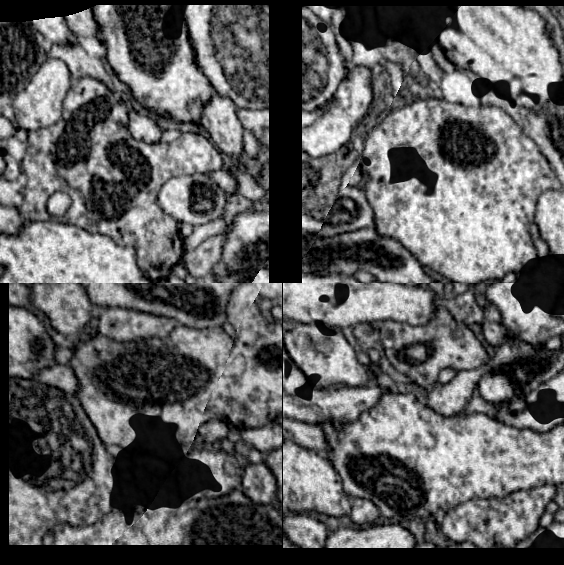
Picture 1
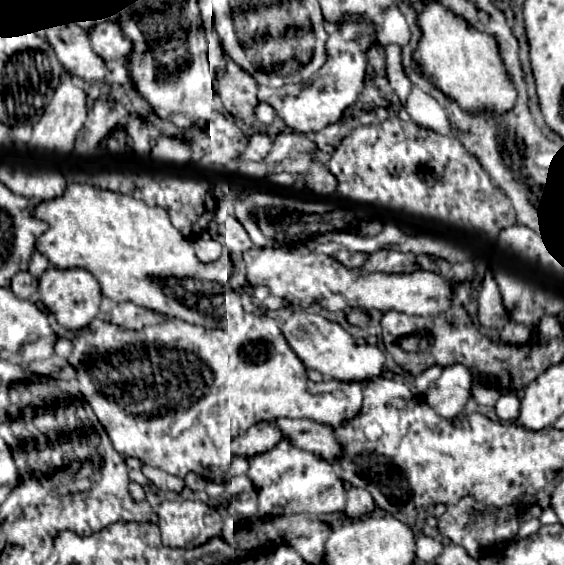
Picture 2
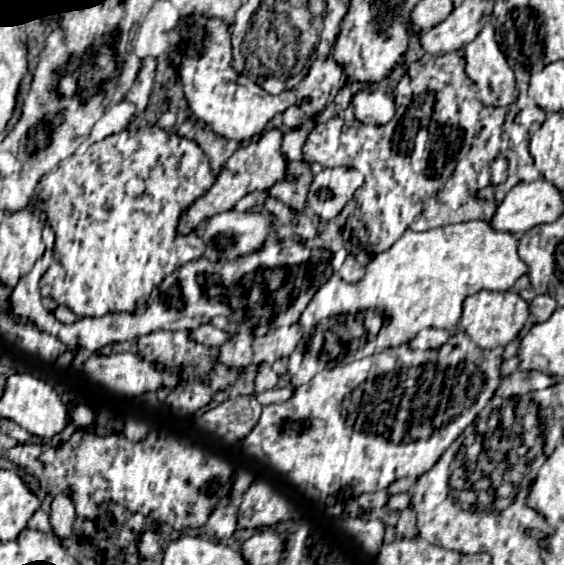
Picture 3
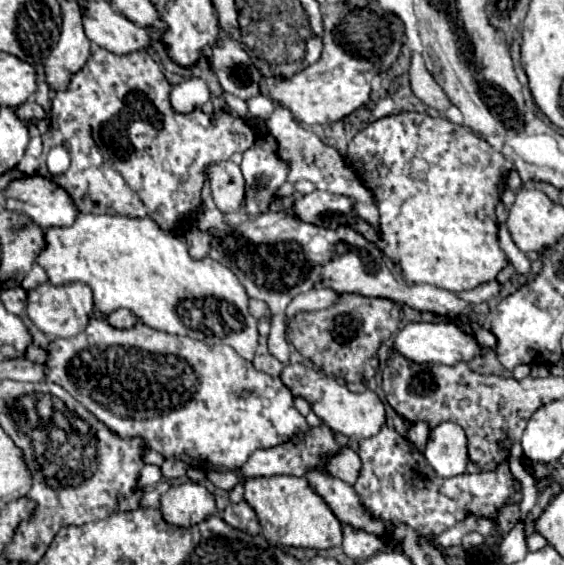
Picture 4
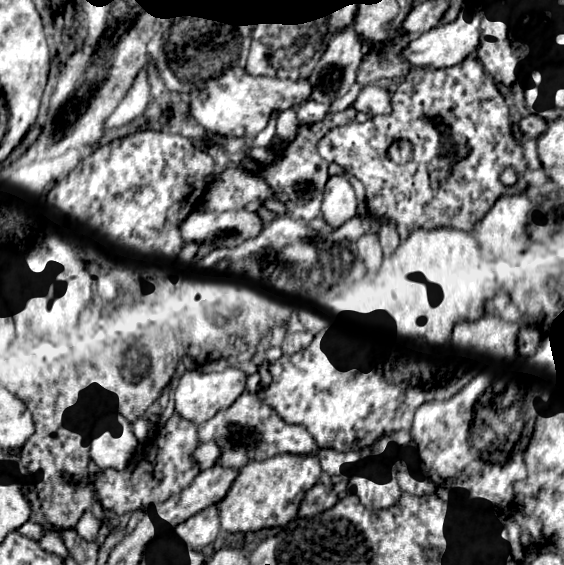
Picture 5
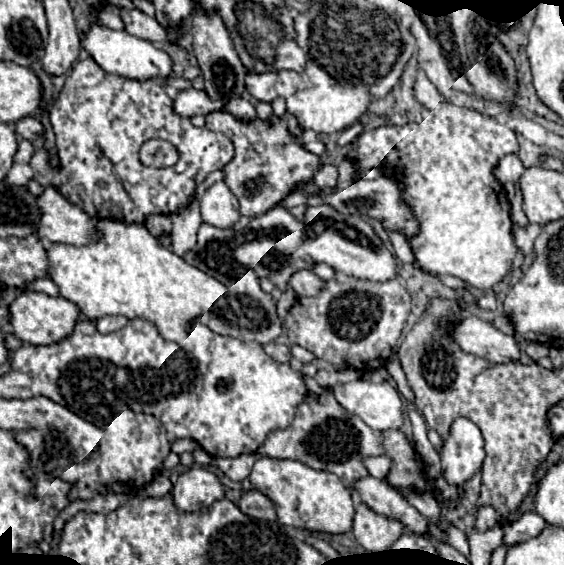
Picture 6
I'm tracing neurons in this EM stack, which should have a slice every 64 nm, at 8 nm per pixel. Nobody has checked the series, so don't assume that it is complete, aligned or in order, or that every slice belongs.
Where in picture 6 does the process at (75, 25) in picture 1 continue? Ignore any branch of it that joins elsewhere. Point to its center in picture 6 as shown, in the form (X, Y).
(143, 27)

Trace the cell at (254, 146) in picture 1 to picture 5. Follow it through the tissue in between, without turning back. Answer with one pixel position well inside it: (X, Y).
(308, 115)

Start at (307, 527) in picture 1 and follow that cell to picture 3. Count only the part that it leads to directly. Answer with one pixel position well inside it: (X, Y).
(264, 549)

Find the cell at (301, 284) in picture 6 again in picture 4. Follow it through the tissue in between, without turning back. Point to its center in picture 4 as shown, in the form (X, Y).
(319, 299)

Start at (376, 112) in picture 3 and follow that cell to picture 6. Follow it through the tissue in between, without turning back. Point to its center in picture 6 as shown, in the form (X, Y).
(189, 103)

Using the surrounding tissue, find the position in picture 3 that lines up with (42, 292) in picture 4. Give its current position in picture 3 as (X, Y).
(514, 302)

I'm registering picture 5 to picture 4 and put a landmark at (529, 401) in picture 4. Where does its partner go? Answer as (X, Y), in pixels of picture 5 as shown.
(30, 388)

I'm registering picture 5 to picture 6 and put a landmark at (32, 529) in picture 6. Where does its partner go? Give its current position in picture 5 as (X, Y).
(539, 528)

